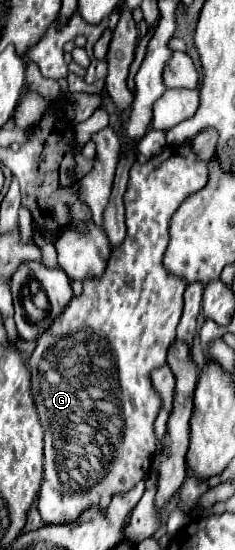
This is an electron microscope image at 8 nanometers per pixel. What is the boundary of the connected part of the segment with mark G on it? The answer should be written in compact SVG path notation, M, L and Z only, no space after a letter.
M169 145L161 155L157 155L155 159L149 159L145 165L135 163L129 171L129 185L127 185L127 191L123 197L123 201L125 201L125 225L127 225L125 241L119 247L111 247L111 257L107 261L107 269L103 271L103 275L87 277L83 281L83 293L79 297L73 297L67 303L65 311L37 339L37 347L29 359L29 369L31 369L31 391L33 391L33 399L35 399L35 407L37 407L43 431L45 431L45 471L43 471L39 499L37 499L37 509L39 509L39 515L41 515L45 525L73 523L75 519L79 519L79 515L83 511L87 511L91 507L99 507L101 511L105 511L115 495L125 495L129 489L133 489L135 483L139 483L147 477L147 471L149 471L151 459L153 459L153 451L155 451L153 423L155 423L159 409L161 409L159 395L151 387L151 371L165 365L167 351L175 341L175 331L177 331L181 311L183 311L183 291L187 287L185 279L171 275L163 265L163 253L165 253L167 239L169 239L169 221L171 221L173 213L179 209L179 205L183 203L183 199L191 197L195 191L201 191L207 185L207 181L209 181L207 165L199 163L199 159L195 159L195 153L191 151L189 145L175 145L175 147Z

